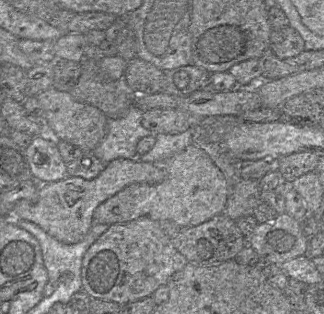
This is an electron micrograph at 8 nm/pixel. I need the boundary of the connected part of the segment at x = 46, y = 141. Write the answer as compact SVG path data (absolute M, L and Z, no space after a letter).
M48 132L32 138L25 154L33 175L39 184L56 182L67 177L67 164L58 150L57 140Z

